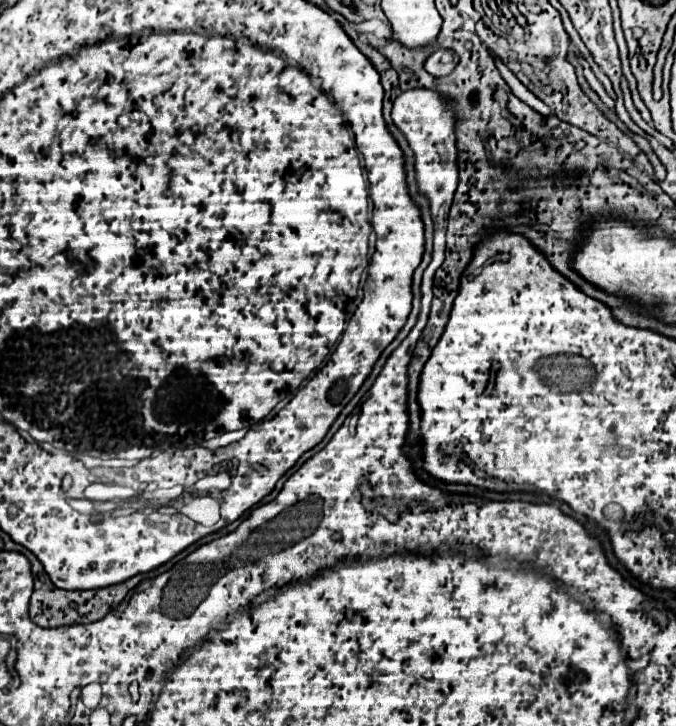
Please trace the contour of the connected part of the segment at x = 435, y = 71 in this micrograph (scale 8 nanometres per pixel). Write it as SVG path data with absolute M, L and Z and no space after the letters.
M437 48L433 50L433 54L427 58L425 62L425 70L435 76L435 78L441 78L441 76L447 76L453 72L453 68L457 66L459 58L453 50L443 50L443 48Z

